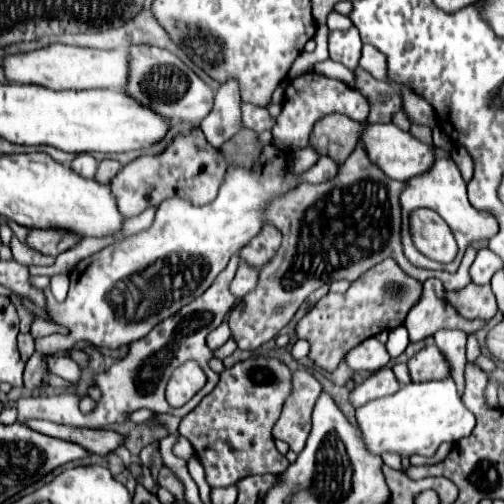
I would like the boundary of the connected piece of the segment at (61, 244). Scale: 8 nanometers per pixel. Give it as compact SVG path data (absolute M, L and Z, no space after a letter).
M31 229L25 245L29 249L35 249L43 255L51 255L57 257L59 253L67 251L69 247L73 247L79 241L79 237L75 233L67 233L67 231L57 231L57 229Z

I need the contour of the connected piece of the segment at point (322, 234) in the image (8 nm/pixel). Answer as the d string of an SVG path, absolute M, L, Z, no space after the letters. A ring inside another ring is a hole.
M357 147L339 167L339 175L319 185L301 183L267 209L267 217L283 233L279 255L259 271L257 289L239 301L231 315L229 327L241 351L255 351L293 319L303 301L325 283L345 279L357 281L367 269L391 257L399 267L419 283L437 277L447 291L461 291L471 283L469 267L475 259L475 247L467 247L459 269L455 273L427 271L415 267L403 257L401 247L401 205L399 195L407 187L405 181L387 177L369 157L363 147Z

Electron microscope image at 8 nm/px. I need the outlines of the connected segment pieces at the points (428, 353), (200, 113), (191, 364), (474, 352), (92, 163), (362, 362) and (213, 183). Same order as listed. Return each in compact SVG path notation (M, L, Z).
M427 345L419 353L415 353L409 361L409 373L411 381L431 381L431 379L443 379L449 377L451 367L447 365L447 359L437 349L437 345Z
M133 45L129 49L129 65L131 75L125 91L141 105L155 109L157 113L163 113L169 119L177 117L195 125L203 121L207 113L211 113L215 91L171 51L153 45Z
M187 361L173 371L167 385L167 403L173 407L181 407L187 399L191 399L203 385L207 377L197 361Z
M469 335L469 341L467 341L467 363L473 363L475 365L477 357L481 355L481 351L483 351L483 347L479 345L477 337L475 335Z
M81 153L81 155L77 155L75 159L73 159L73 163L71 163L71 169L73 171L77 171L79 175L83 175L83 177L95 177L95 173L97 173L97 159L93 157L93 155L89 155L89 153Z
M369 337L367 341L363 341L357 347L353 347L345 355L345 361L355 371L373 373L373 371L383 369L391 361L391 355L387 353L387 347L383 343L379 343L375 337Z
M201 131L189 137L175 137L171 147L163 155L143 155L125 165L117 177L111 179L111 191L117 197L117 205L123 217L135 217L151 205L159 205L169 197L189 199L195 205L205 205L215 199L223 181L225 161L217 149L213 149Z

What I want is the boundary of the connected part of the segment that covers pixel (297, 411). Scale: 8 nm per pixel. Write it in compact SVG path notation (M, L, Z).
M305 369L292 374L293 393L287 397L281 417L273 427L273 437L289 443L289 447L299 453L305 447L305 441L311 431L311 411L321 395L323 387L317 377Z

